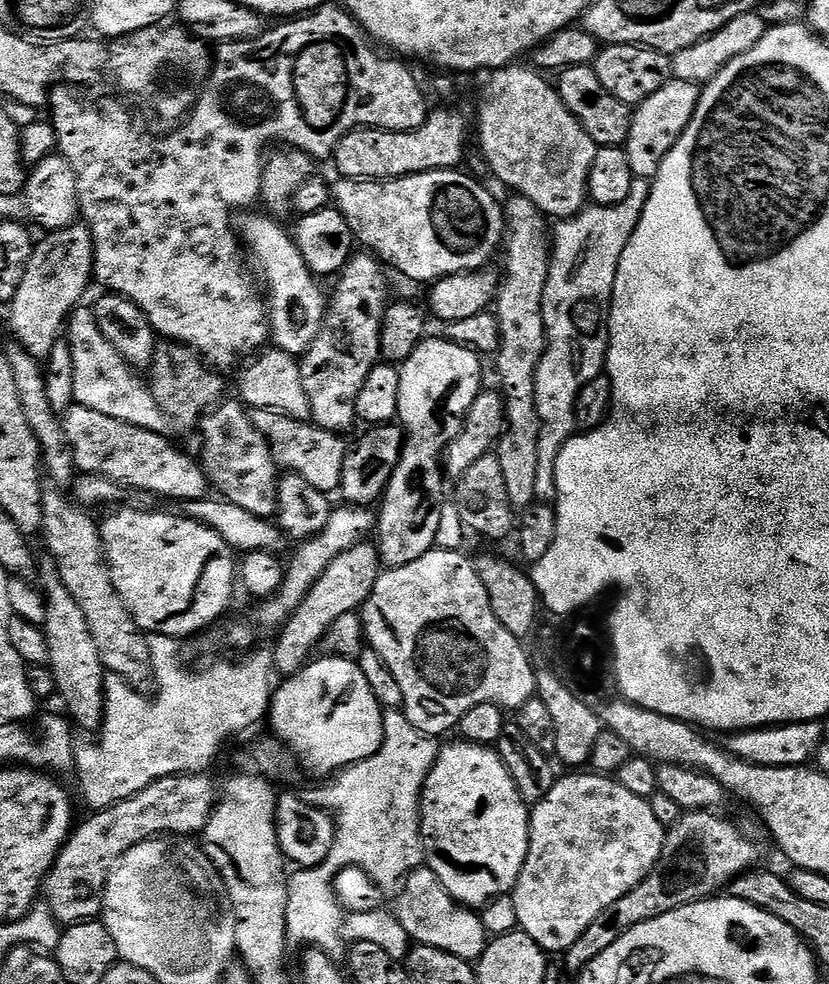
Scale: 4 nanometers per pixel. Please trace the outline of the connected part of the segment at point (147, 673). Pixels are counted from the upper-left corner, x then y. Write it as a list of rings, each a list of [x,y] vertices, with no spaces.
[[[56,486],[44,488],[42,494],[42,532],[48,543],[47,555],[60,571],[61,581],[78,602],[86,626],[94,643],[98,646],[98,658],[102,658],[105,673],[121,676],[128,684],[144,686],[153,679],[152,651],[148,636],[134,622],[126,602],[118,594],[112,581],[112,571],[108,569],[108,556],[104,552],[104,540],[100,537],[100,524],[87,516],[85,509],[75,499],[63,496]]]

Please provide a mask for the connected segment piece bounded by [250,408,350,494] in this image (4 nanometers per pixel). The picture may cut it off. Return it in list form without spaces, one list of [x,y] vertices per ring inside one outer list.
[[[265,408],[251,409],[250,415],[254,426],[259,430],[272,451],[277,465],[285,473],[301,476],[318,490],[332,494],[340,487],[342,478],[342,462],[346,462],[349,441],[344,441],[343,435],[319,428],[307,420],[295,420],[281,412],[271,412]]]

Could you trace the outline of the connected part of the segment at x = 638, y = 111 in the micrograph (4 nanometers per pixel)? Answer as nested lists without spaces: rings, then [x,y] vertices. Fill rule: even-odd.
[[[672,79],[662,86],[662,90],[654,90],[650,98],[635,105],[632,114],[632,125],[628,135],[626,151],[630,158],[630,170],[633,177],[651,181],[658,174],[666,154],[674,150],[678,138],[690,126],[690,118],[694,118],[694,110],[700,101],[701,85],[689,80]]]

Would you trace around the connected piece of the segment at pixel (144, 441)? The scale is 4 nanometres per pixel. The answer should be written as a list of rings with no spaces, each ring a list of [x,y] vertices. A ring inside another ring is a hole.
[[[79,406],[63,413],[62,419],[66,438],[70,438],[70,450],[74,450],[74,462],[81,473],[105,476],[119,484],[121,489],[137,488],[140,492],[153,492],[168,500],[209,499],[210,485],[203,467],[193,457],[192,461],[182,449],[175,448],[167,440],[167,435]]]

